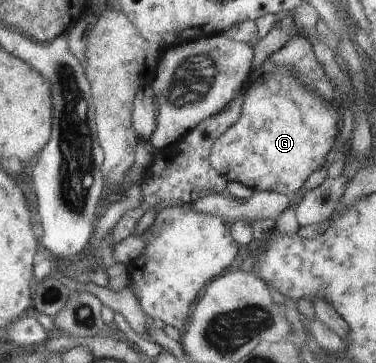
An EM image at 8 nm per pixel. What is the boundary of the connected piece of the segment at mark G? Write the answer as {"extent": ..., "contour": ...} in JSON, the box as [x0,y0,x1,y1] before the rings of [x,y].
{"extent":[209,68,340,197],"contour":[[[277,68],[273,74],[263,78],[263,82],[245,83],[241,88],[243,92],[243,106],[239,120],[229,126],[211,148],[209,162],[218,174],[228,182],[239,182],[253,191],[270,191],[283,194],[287,197],[303,188],[309,175],[321,169],[328,154],[334,146],[337,134],[337,119],[340,111],[332,102],[327,102],[319,92],[311,90],[287,68]]]}

